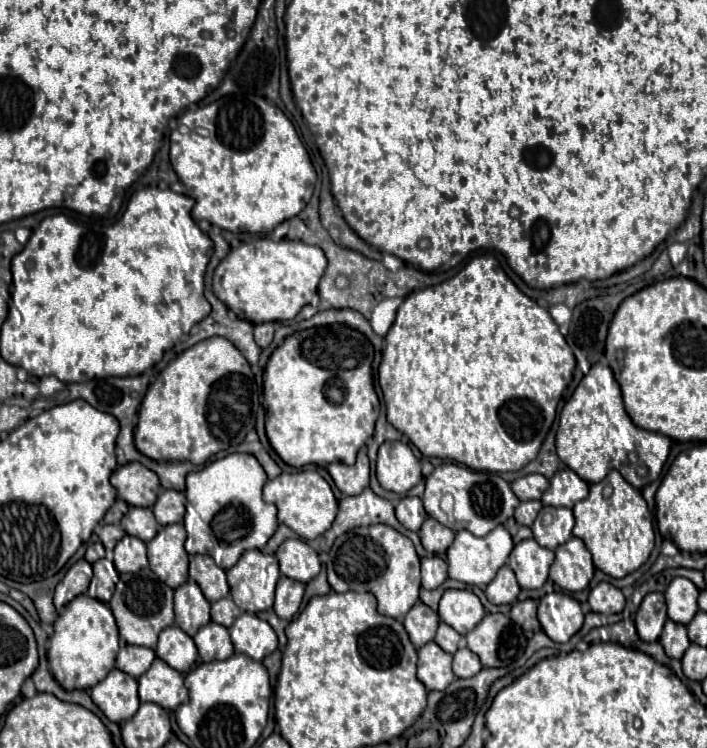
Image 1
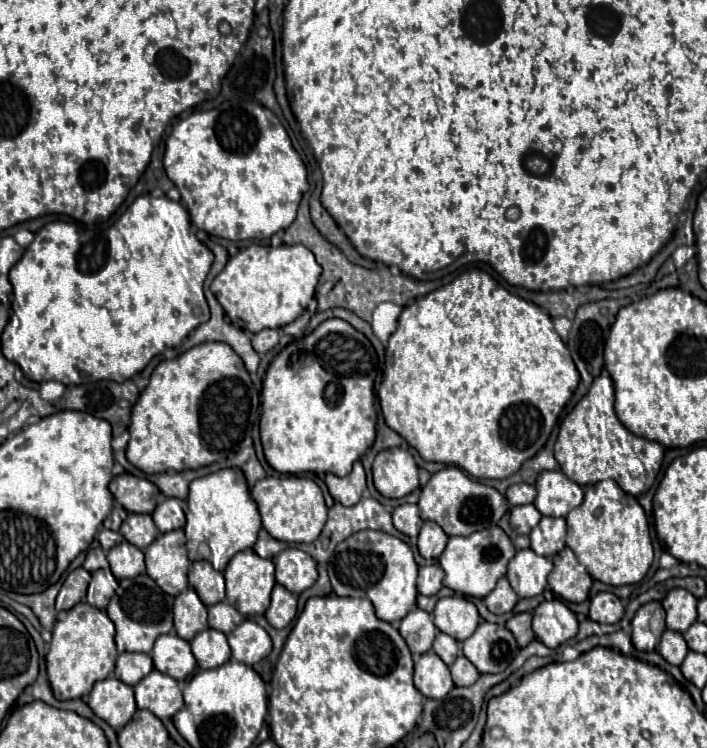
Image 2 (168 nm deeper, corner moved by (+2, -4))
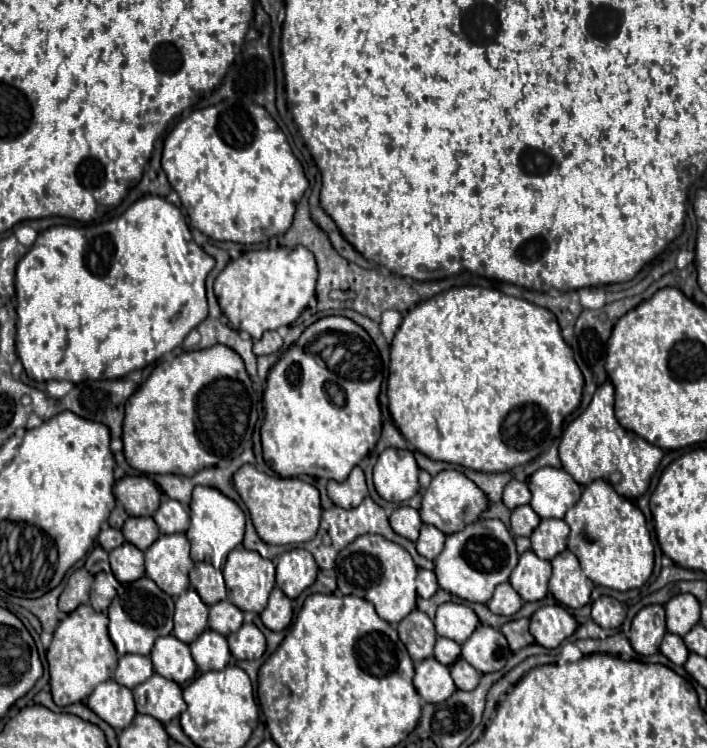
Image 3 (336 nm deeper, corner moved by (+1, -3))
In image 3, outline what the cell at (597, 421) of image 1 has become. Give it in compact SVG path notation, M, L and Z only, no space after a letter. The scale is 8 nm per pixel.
M606 380L594 392L590 406L566 426L560 440L560 460L562 468L578 484L586 486L592 480L602 478L608 484L612 484L612 488L620 496L636 500L648 490L650 480L660 466L662 450L618 424L614 411L614 394L612 382Z

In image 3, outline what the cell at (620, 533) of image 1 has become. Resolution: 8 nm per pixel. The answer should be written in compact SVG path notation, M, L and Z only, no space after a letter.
M594 480L582 492L582 498L564 516L570 526L568 550L576 554L584 574L598 586L624 592L640 588L654 568L654 546L646 519L640 508L620 496L608 482Z

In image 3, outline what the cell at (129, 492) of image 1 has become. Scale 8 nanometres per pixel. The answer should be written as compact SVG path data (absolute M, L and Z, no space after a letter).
M124 476L114 484L114 496L130 516L152 516L160 506L162 492L146 476Z

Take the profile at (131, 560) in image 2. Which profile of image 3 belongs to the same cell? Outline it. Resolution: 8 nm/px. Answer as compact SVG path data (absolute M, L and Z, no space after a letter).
M126 542L110 552L110 566L118 582L134 582L144 574L144 554Z

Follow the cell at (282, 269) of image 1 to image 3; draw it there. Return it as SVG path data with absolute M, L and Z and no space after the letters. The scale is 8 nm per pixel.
M280 246L276 250L250 250L232 260L218 274L214 294L234 330L244 330L252 338L260 338L266 330L288 326L302 314L302 310L314 298L316 278L316 260L308 248Z

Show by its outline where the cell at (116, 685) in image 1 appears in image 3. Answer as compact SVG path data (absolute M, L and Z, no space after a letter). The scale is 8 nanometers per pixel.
M106 680L94 688L88 698L88 708L118 732L126 728L136 716L132 690L114 680Z

